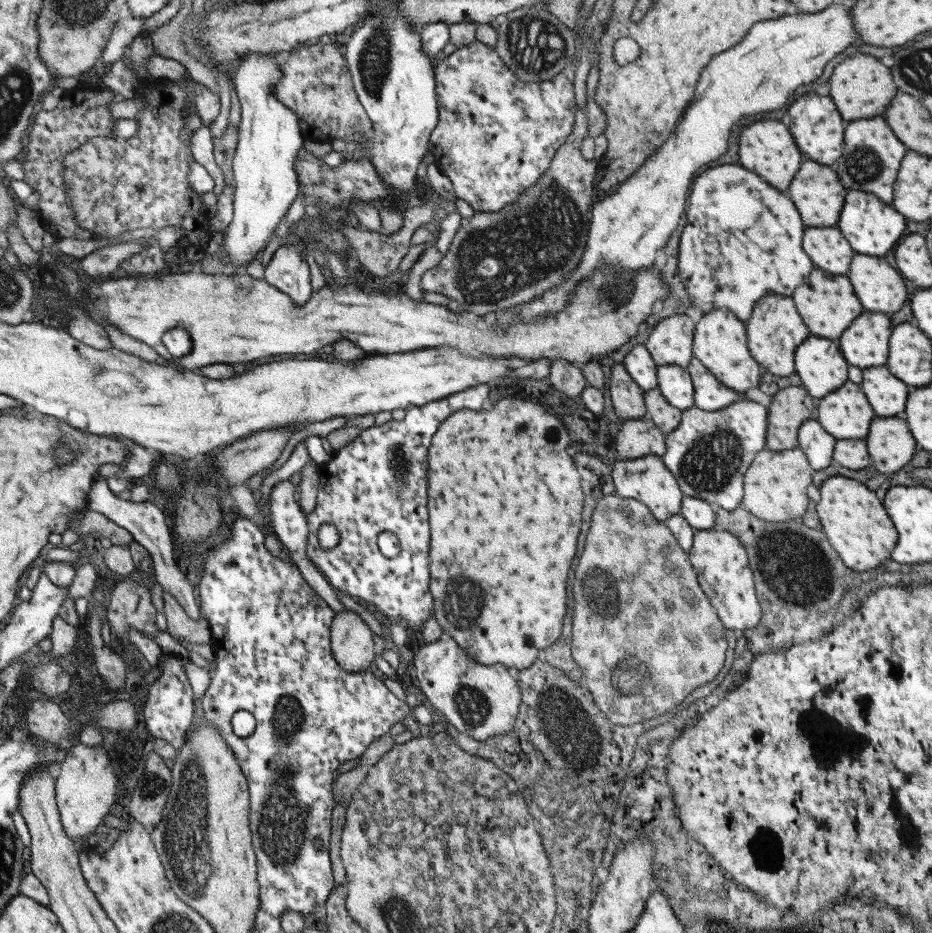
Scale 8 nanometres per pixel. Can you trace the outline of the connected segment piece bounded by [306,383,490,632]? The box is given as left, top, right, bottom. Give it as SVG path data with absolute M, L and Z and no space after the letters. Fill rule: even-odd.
M488 383L478 384L478 386L466 388L462 392L456 392L440 400L433 400L431 403L424 404L422 406L410 405L406 409L404 420L392 420L391 422L382 424L382 426L374 425L364 430L355 440L352 440L352 442L346 444L346 446L342 446L340 450L334 452L328 462L324 462L319 466L320 477L318 477L317 483L317 503L314 510L306 514L306 522L308 522L309 528L308 542L306 545L307 557L335 589L346 592L346 594L349 594L357 601L363 603L363 605L372 604L372 606L374 606L378 612L382 612L388 620L404 620L407 626L410 626L410 630L412 630L412 632L418 632L418 630L424 626L424 622L433 616L436 606L436 598L432 597L432 593L430 592L430 522L428 522L428 508L426 508L426 506L428 506L428 494L426 494L426 492L428 492L429 469L427 459L431 441L435 436L435 433L438 431L440 424L443 424L453 412L458 412L462 409L478 411L485 408L484 405L486 403L486 398L488 398L489 391ZM322 524L332 524L332 526L336 526L336 532L338 532L340 539L338 539L338 543L336 543L336 546L332 549L322 549L322 545L320 545L320 539L318 539L318 528L320 528ZM380 532L392 532L392 534L395 534L398 537L401 551L396 557L387 558L380 552L380 549L378 549L377 540Z

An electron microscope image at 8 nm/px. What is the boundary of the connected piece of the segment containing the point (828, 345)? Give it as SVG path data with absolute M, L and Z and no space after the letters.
M810 336L796 350L795 372L798 377L802 378L802 385L806 387L808 394L816 400L820 400L830 392L834 392L836 388L840 388L848 380L848 362L844 360L844 356L840 352L838 342L824 340L818 336Z

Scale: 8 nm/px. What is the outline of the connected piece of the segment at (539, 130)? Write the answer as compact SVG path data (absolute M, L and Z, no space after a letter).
M478 40L469 45L457 48L452 54L445 56L442 62L434 68L434 72L436 76L436 96L439 110L436 128L432 130L430 136L431 146L429 147L429 151L434 156L434 163L450 179L457 198L468 202L475 212L498 212L506 204L516 202L526 188L530 188L532 184L538 182L540 176L548 171L548 166L552 164L552 156L556 154L556 150L560 148L561 144L567 141L575 125L576 97L574 96L574 86L562 73L544 82L523 82L523 80L517 78L508 69L508 66L500 59L500 55L498 55L498 51L494 47L481 43Z

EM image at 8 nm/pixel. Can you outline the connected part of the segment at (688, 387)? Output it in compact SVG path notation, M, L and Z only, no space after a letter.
M657 365L658 388L662 396L682 412L694 406L694 388L687 368Z

